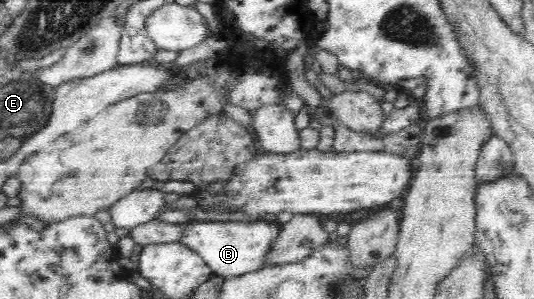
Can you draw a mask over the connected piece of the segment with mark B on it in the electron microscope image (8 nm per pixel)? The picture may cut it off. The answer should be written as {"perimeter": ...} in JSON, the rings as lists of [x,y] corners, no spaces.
{"perimeter":[[[194,221],[184,226],[178,242],[184,245],[184,248],[200,256],[214,275],[225,279],[229,276],[241,276],[258,270],[277,232],[276,228],[260,221],[255,223]]]}

